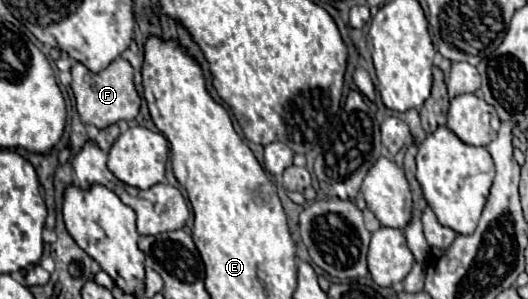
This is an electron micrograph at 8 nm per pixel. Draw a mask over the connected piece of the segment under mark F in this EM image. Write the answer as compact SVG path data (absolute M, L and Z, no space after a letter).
M118 57L103 70L103 73L97 73L97 75L91 73L85 65L75 63L71 69L71 75L73 75L71 89L75 93L77 111L85 125L95 125L97 129L105 129L121 119L131 121L137 117L141 107L141 97L137 95L134 85L134 69L127 60Z

